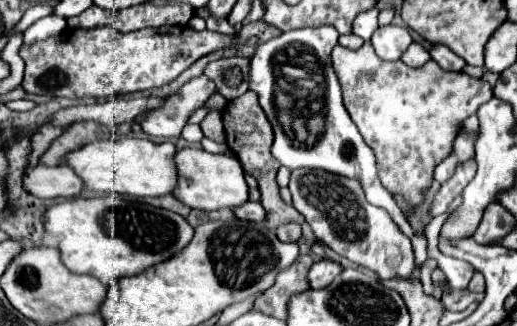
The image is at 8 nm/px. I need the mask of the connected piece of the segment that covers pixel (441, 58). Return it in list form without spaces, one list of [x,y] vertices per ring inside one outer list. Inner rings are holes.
[[[437,44],[433,50],[431,50],[431,58],[443,68],[443,70],[463,70],[467,66],[467,62],[461,58],[461,56],[455,56],[455,52],[451,52],[451,48],[443,46],[443,44]]]

